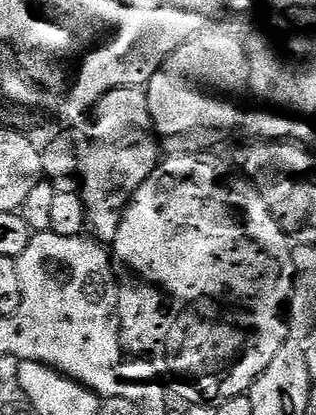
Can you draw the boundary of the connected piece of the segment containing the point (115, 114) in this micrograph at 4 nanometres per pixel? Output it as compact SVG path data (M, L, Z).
M143 88L116 89L106 94L102 101L98 101L90 119L93 119L92 135L90 131L78 194L84 203L87 234L97 243L108 245L118 233L118 225L134 193L160 162L161 144L153 129L148 95Z

